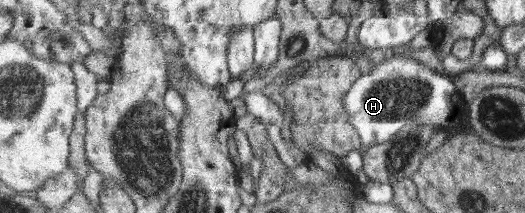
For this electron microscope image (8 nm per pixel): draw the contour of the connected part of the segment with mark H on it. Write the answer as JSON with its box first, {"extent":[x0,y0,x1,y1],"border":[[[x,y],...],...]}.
{"extent":[344,47,470,147],"border":[[[405,47],[387,56],[380,64],[373,66],[370,72],[357,79],[344,95],[349,121],[358,130],[363,145],[371,147],[391,141],[411,123],[434,125],[436,129],[443,129],[446,131],[447,140],[455,140],[466,135],[463,129],[465,123],[470,123],[470,108],[463,102],[463,97],[455,89],[453,81],[449,76],[439,74],[433,68],[429,69],[427,65],[417,61],[411,55],[411,50],[412,48]]]}

